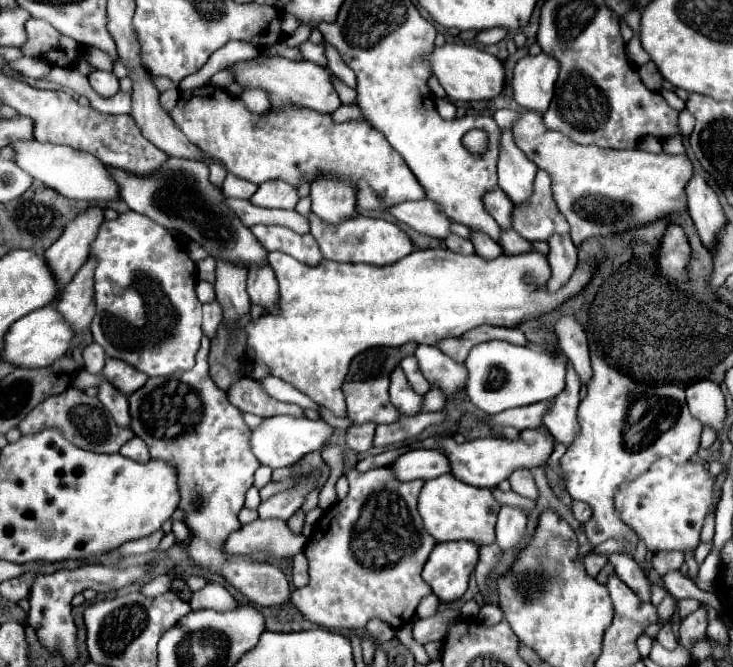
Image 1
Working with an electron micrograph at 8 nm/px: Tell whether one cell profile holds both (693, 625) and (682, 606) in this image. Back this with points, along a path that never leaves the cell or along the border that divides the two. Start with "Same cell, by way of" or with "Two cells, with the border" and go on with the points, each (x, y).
Two cells, with the border (682, 620), (685, 619), (685, 617), (691, 615), (691, 613), (697, 611), (699, 607), (703, 606)

